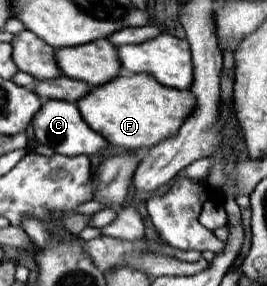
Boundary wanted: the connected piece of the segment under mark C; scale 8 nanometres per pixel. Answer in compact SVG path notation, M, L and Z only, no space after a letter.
M56 99L46 101L40 107L40 111L36 113L36 117L32 119L32 123L34 123L34 133L36 133L38 141L42 145L48 145L50 149L54 149L60 155L68 155L68 157L96 155L108 147L108 141L100 133L92 131L88 127L88 123L82 119L78 107L74 103L68 103L68 101L56 101Z

